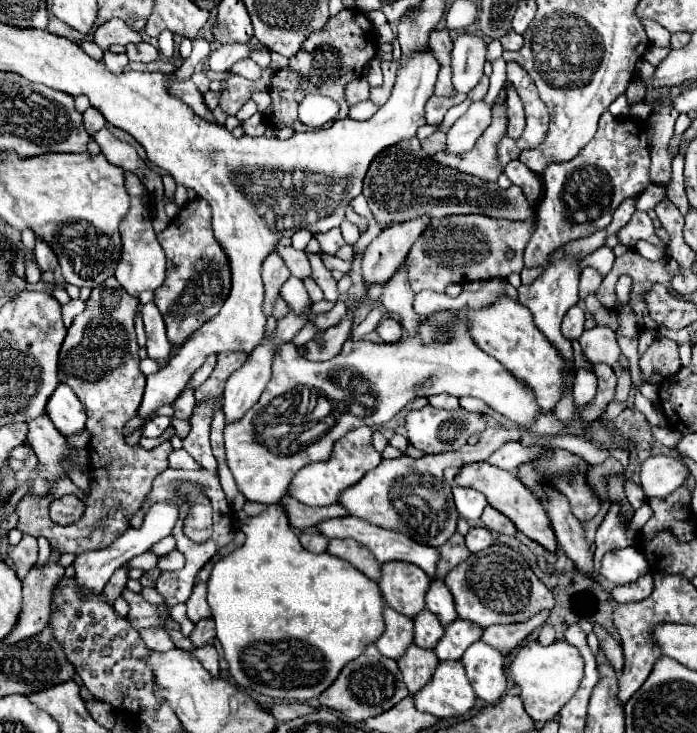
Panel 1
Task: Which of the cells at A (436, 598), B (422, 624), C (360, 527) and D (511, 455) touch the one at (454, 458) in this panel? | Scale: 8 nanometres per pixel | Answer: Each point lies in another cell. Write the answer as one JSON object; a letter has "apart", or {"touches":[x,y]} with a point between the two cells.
{"A":"apart","B":"apart","C":{"touches":[393,530]},"D":{"touches":[501,446]}}

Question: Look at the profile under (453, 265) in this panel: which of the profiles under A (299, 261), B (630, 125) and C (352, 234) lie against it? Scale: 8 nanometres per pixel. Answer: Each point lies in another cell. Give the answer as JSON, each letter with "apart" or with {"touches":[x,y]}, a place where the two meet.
{"A":"apart","B":{"touches":[528,240]},"C":"apart"}

